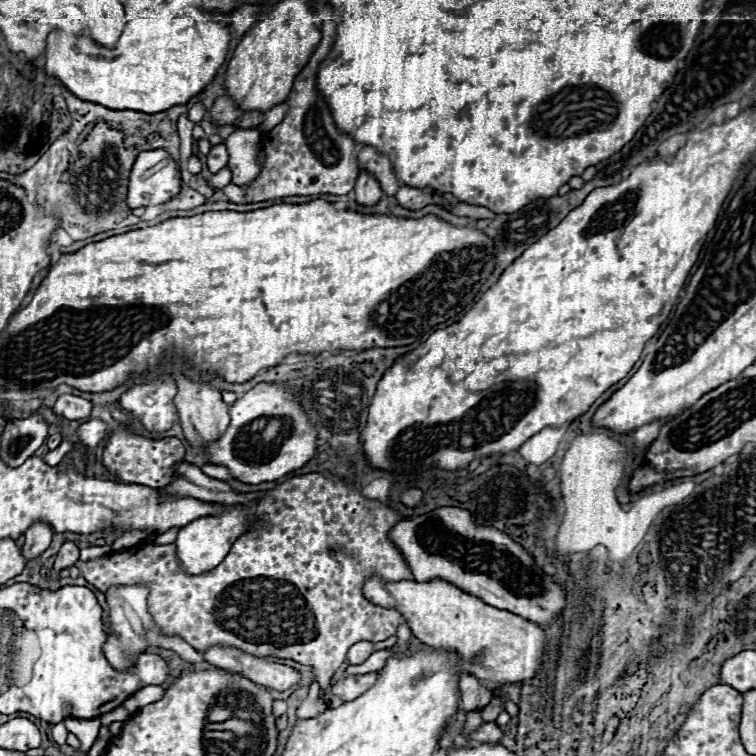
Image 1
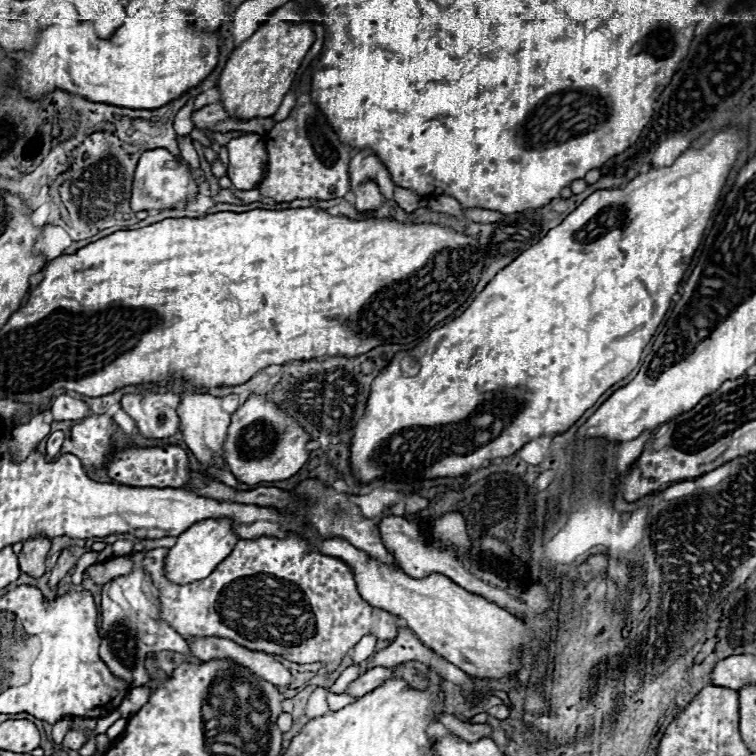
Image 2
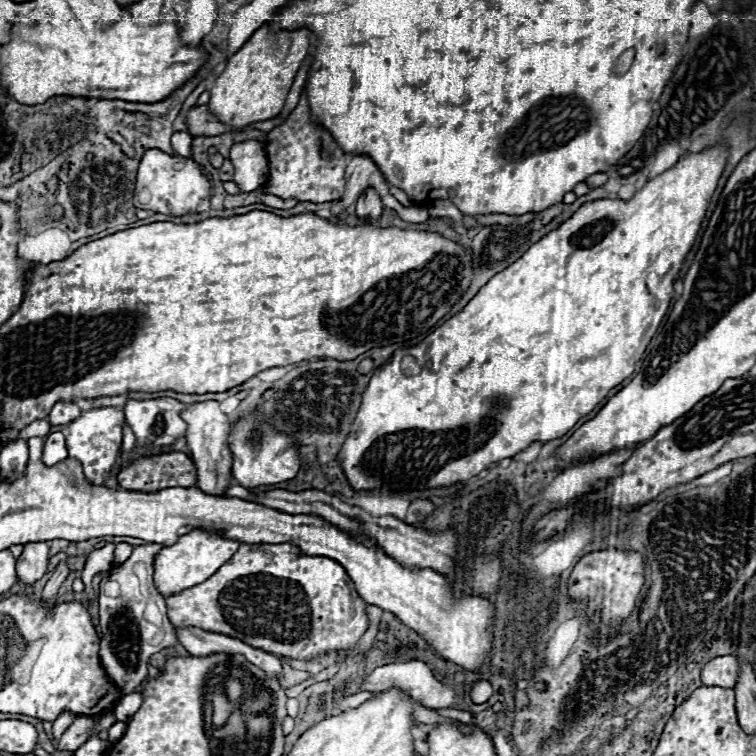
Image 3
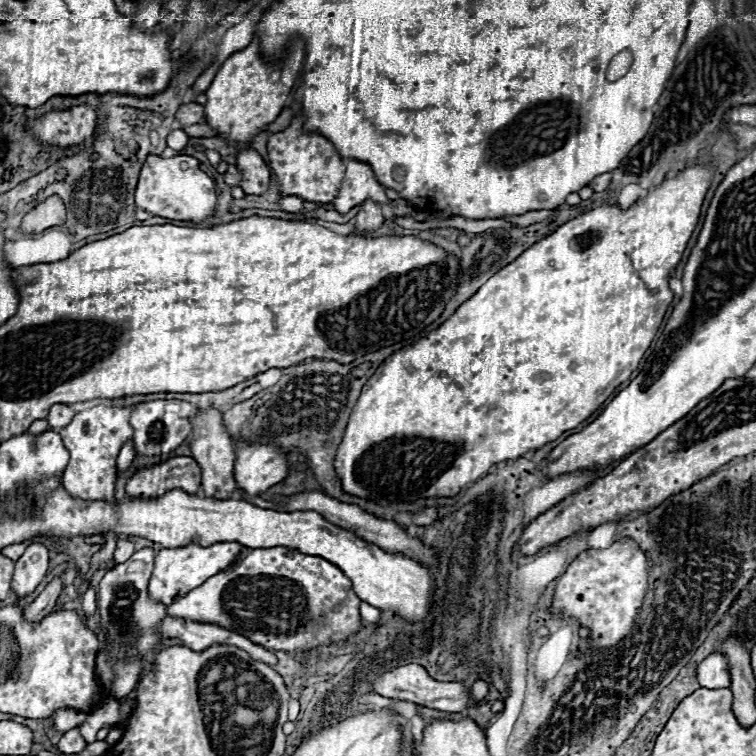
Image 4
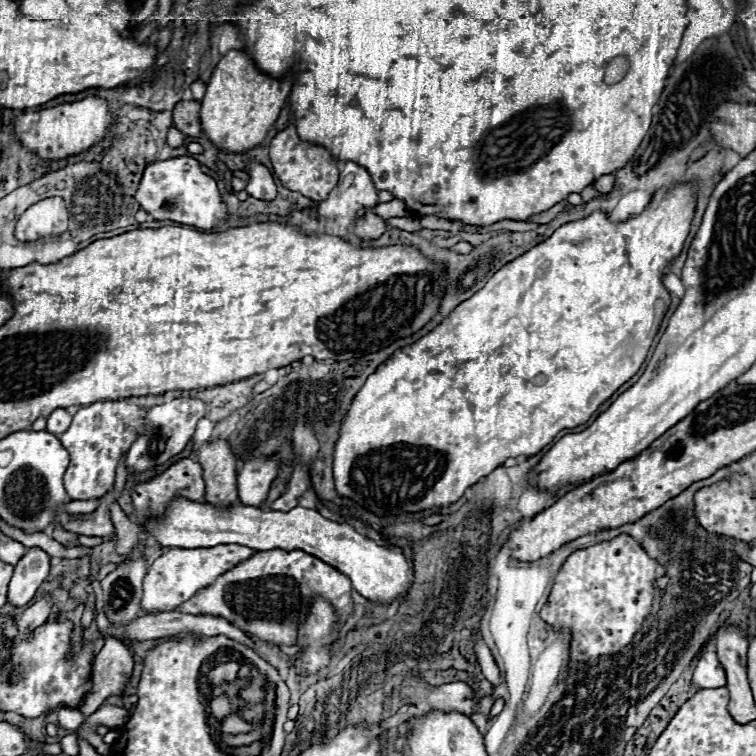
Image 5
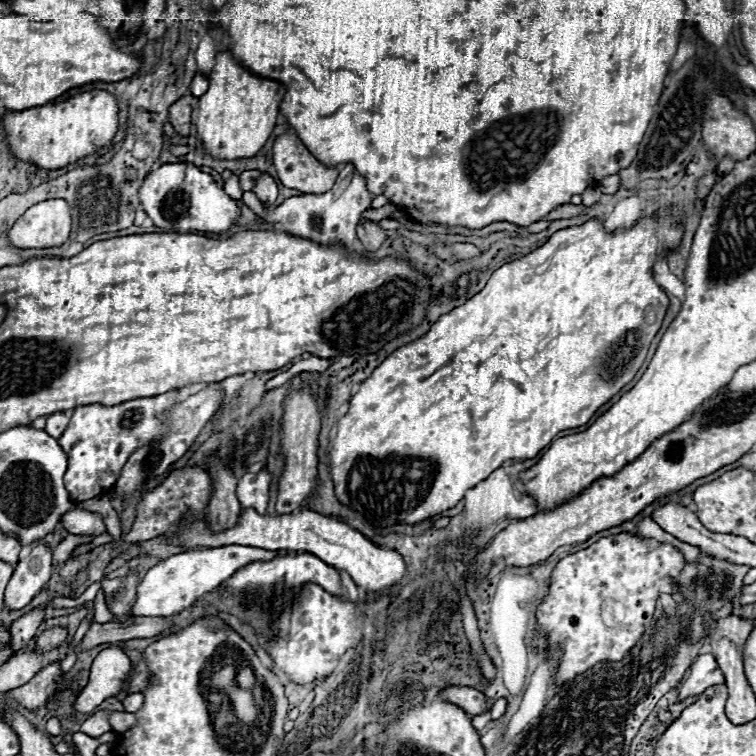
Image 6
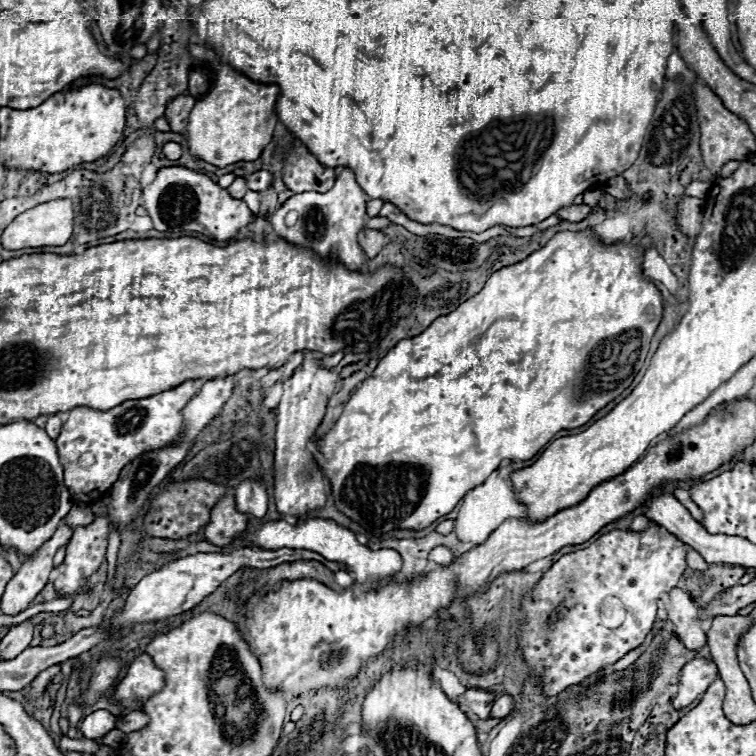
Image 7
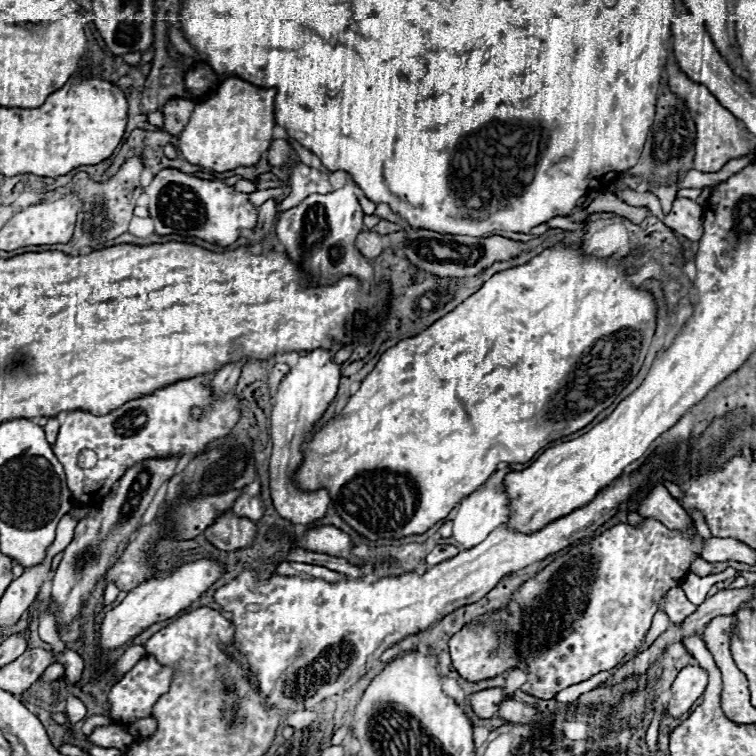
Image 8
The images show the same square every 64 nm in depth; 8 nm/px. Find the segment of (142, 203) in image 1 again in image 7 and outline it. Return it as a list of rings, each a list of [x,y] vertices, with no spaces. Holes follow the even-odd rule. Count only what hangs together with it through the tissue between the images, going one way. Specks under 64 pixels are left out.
[[[180,166],[160,168],[154,182],[146,186],[142,194],[146,198],[144,206],[148,216],[154,220],[154,228],[176,236],[190,236],[198,232],[210,240],[228,242],[254,220],[254,214],[244,200],[232,198],[226,188],[220,188],[208,176]]]

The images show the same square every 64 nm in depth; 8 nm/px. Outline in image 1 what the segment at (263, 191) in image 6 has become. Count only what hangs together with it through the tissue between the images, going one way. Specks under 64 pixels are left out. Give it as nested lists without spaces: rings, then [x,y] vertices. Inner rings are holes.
[[[234,130],[226,138],[226,148],[230,154],[228,168],[232,172],[232,184],[246,186],[254,182],[262,170],[262,142],[258,130]]]

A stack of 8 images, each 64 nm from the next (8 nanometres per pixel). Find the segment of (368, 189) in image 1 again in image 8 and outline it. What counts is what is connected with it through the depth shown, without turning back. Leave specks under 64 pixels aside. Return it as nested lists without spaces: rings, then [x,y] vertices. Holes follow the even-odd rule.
[[[362,232],[362,234],[358,236],[358,240],[356,240],[356,248],[358,248],[358,252],[360,252],[364,258],[372,260],[372,258],[376,258],[378,254],[382,254],[382,250],[384,250],[382,236],[376,234],[376,232]]]

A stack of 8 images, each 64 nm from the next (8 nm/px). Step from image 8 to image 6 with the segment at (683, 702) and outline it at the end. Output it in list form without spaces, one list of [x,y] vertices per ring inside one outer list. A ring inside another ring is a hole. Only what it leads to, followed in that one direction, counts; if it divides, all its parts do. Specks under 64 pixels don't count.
[[[702,654],[686,670],[682,686],[680,686],[678,702],[682,702],[684,698],[690,698],[690,696],[698,696],[706,688],[722,684],[722,682],[724,682],[724,676],[722,676],[714,656],[712,654]]]

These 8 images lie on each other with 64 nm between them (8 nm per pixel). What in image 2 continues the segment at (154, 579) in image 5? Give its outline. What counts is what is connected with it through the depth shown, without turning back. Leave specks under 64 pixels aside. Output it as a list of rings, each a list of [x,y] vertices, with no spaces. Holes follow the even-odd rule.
[[[204,520],[198,522],[196,526],[190,526],[184,534],[180,534],[176,538],[176,544],[168,550],[166,558],[164,558],[164,574],[172,584],[184,586],[196,580],[204,580],[208,574],[212,574],[212,570],[216,570],[216,566],[228,558],[228,554],[234,550],[238,538],[232,530],[232,522],[230,520]]]

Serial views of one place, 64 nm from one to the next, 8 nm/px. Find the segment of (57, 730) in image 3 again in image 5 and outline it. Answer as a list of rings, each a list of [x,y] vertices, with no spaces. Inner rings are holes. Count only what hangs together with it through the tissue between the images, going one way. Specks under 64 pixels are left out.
[[[76,708],[58,710],[58,726],[64,730],[76,730],[84,722],[84,716]]]

